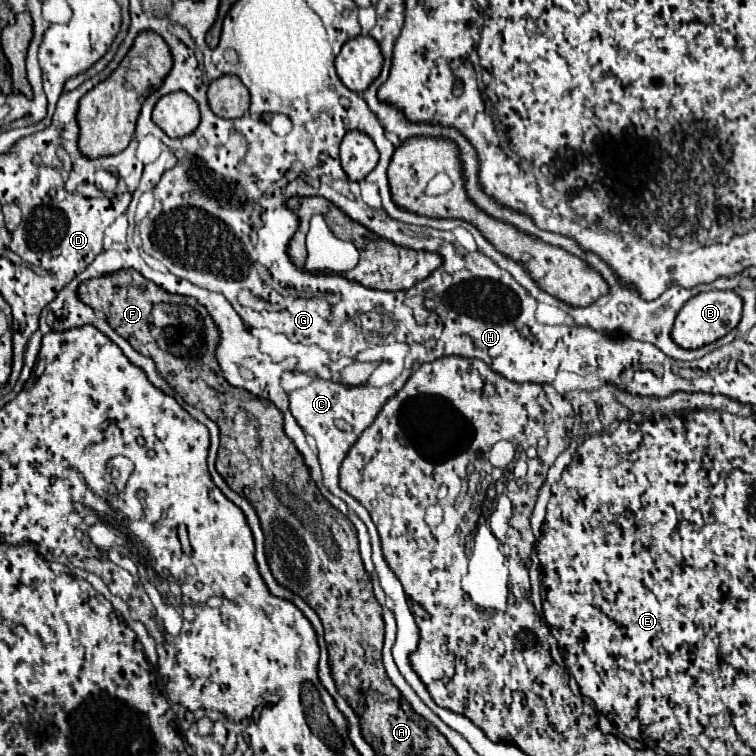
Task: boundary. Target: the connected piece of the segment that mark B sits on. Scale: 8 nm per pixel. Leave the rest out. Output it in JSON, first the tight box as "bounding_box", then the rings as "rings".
{"bounding_box":[671,290,743,348],"rings":[[[733,290],[699,292],[677,314],[671,336],[681,348],[701,348],[705,344],[711,344],[711,342],[723,338],[727,332],[735,330],[741,320],[741,310],[743,310],[743,300]]]}

